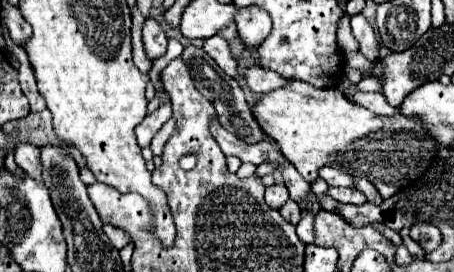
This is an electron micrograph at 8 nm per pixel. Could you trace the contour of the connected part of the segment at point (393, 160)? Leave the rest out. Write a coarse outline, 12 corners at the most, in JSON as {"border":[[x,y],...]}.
{"border":[[304,81],[264,93],[260,129],[308,183],[358,159],[388,199],[436,141]]}

